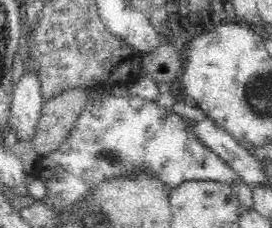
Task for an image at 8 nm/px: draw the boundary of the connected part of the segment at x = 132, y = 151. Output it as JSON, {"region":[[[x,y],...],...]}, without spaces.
{"region":[[[106,90],[105,93],[101,94],[99,97],[94,98],[94,102],[86,102],[86,106],[84,106],[84,112],[78,116],[78,120],[76,120],[76,124],[69,130],[68,138],[64,140],[64,142],[56,149],[54,152],[47,154],[46,156],[40,156],[35,163],[35,168],[32,172],[32,175],[35,178],[38,178],[44,186],[48,189],[46,194],[46,199],[42,202],[43,204],[47,204],[47,206],[51,206],[54,210],[60,212],[61,209],[68,208],[70,205],[73,205],[77,200],[81,201],[81,198],[84,195],[89,193],[89,190],[92,187],[95,187],[97,184],[100,184],[103,180],[111,179],[120,175],[139,175],[142,171],[150,171],[150,173],[154,173],[166,188],[173,189],[175,186],[181,185],[184,181],[191,180],[207,180],[207,181],[216,181],[216,182],[224,182],[231,185],[233,182],[237,180],[241,180],[241,178],[236,174],[215,152],[212,152],[209,148],[206,148],[201,140],[197,139],[197,136],[193,133],[191,129],[194,124],[196,124],[195,120],[191,122],[186,122],[180,116],[176,115],[173,111],[168,111],[156,104],[154,101],[149,101],[148,99],[142,98],[136,95],[123,95],[123,96],[115,96],[109,90]]]}

